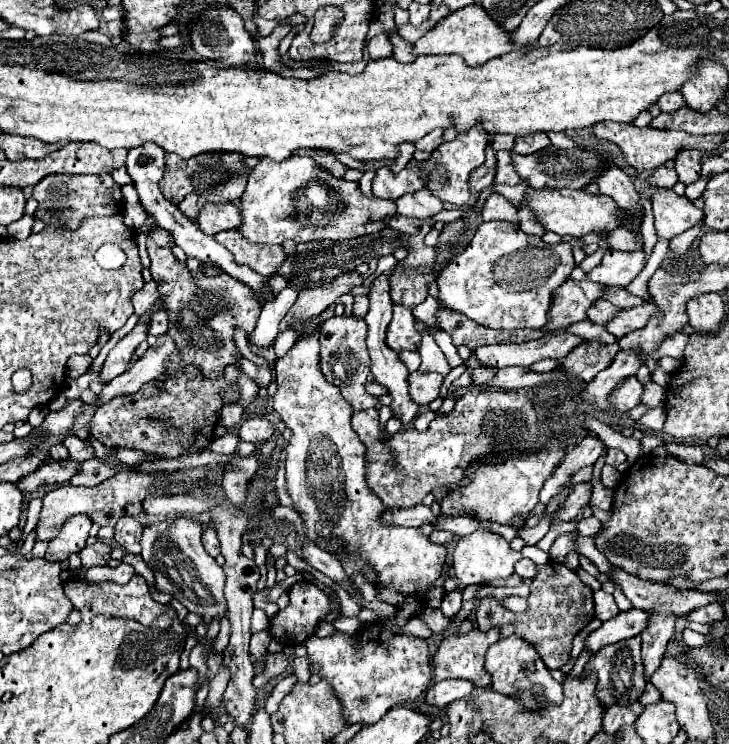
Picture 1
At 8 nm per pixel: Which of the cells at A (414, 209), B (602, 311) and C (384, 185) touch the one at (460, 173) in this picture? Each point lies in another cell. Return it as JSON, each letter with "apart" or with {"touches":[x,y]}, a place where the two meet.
{"A":{"touches":[435,195]},"B":"apart","C":{"touches":[420,178]}}

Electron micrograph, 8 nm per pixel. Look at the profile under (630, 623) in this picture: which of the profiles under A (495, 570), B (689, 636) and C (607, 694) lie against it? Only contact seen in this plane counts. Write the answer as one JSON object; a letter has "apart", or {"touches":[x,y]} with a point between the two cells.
{"A":"apart","B":"apart","C":{"touches":[614,643]}}

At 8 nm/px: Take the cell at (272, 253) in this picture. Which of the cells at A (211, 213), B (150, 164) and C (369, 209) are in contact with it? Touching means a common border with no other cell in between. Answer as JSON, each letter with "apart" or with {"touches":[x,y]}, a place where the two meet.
{"A":{"touches":[225,230]},"B":{"touches":[235,261]},"C":{"touches":[256,242]}}

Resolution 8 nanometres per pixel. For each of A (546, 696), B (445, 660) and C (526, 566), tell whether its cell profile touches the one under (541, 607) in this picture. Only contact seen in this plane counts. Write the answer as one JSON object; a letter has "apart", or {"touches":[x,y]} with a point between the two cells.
{"A":{"touches":[531,646]},"B":{"touches":[489,629]},"C":{"touches":[536,574]}}

